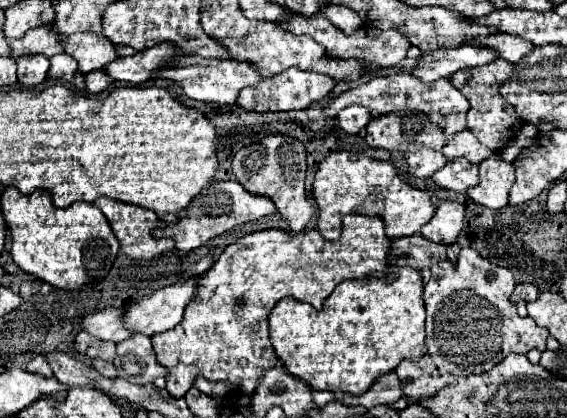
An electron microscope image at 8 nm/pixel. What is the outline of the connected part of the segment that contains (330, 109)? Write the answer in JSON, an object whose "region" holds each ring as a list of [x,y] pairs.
{"region":[[[389,73],[381,77],[373,77],[371,81],[357,85],[341,95],[337,95],[325,109],[327,117],[335,117],[341,109],[349,105],[363,105],[369,109],[373,117],[397,113],[397,111],[421,111],[429,115],[429,121],[445,131],[445,135],[457,135],[457,131],[467,129],[467,111],[469,101],[449,83],[449,79],[437,79],[433,83],[423,83],[409,73]]]}

